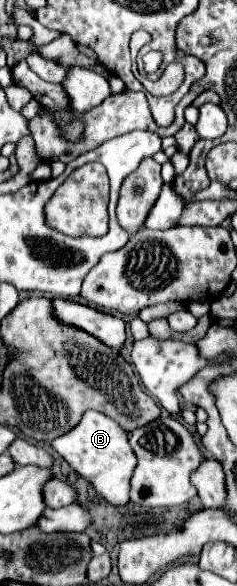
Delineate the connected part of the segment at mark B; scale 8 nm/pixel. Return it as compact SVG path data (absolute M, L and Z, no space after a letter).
M87 411L85 417L81 419L81 423L71 429L71 433L65 433L63 437L57 437L51 441L51 447L89 483L93 485L95 493L109 505L127 505L129 503L129 479L131 479L131 473L137 465L137 459L135 459L135 453L127 441L127 433L109 417L97 413L97 411Z

